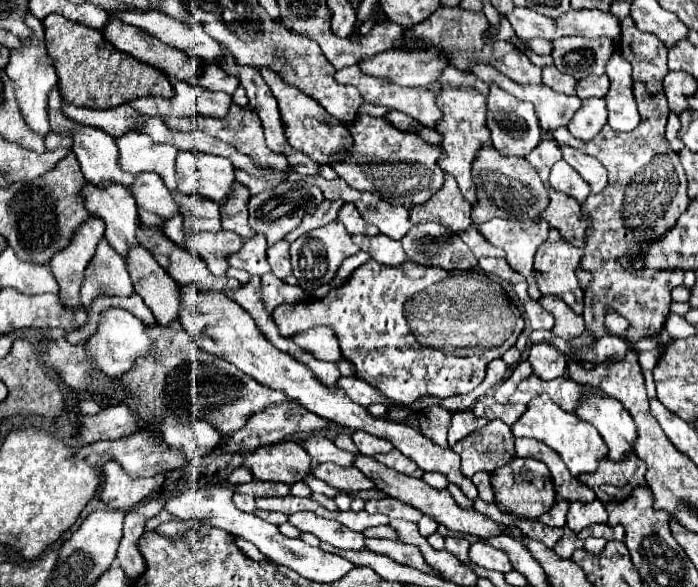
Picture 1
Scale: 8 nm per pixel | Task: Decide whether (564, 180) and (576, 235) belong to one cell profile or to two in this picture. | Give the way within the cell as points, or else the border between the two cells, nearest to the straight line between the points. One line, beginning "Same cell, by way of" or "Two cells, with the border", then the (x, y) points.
Two cells, with the border (550, 188), (557, 190), (558, 192), (567, 194), (568, 196), (574, 197), (576, 198), (576, 200), (578, 200), (578, 202), (582, 203)

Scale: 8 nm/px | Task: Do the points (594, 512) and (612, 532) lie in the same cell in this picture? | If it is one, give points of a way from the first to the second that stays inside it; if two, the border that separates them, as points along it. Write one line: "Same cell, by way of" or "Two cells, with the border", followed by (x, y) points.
Two cells, with the border (578, 535), (578, 532), (581, 532), (584, 528), (588, 528), (588, 526), (592, 526), (592, 524), (607, 523)

